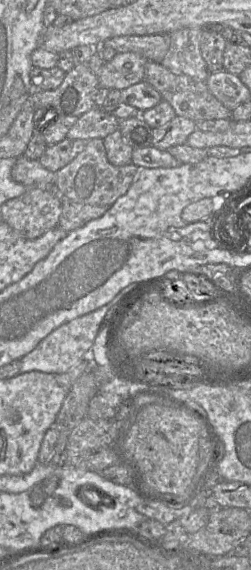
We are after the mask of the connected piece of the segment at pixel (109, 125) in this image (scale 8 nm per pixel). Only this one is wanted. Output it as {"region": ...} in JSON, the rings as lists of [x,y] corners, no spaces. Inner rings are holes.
{"region":[[[95,106],[77,118],[77,121],[67,132],[66,138],[82,140],[104,139],[107,135],[119,129],[120,121],[116,116]]]}

